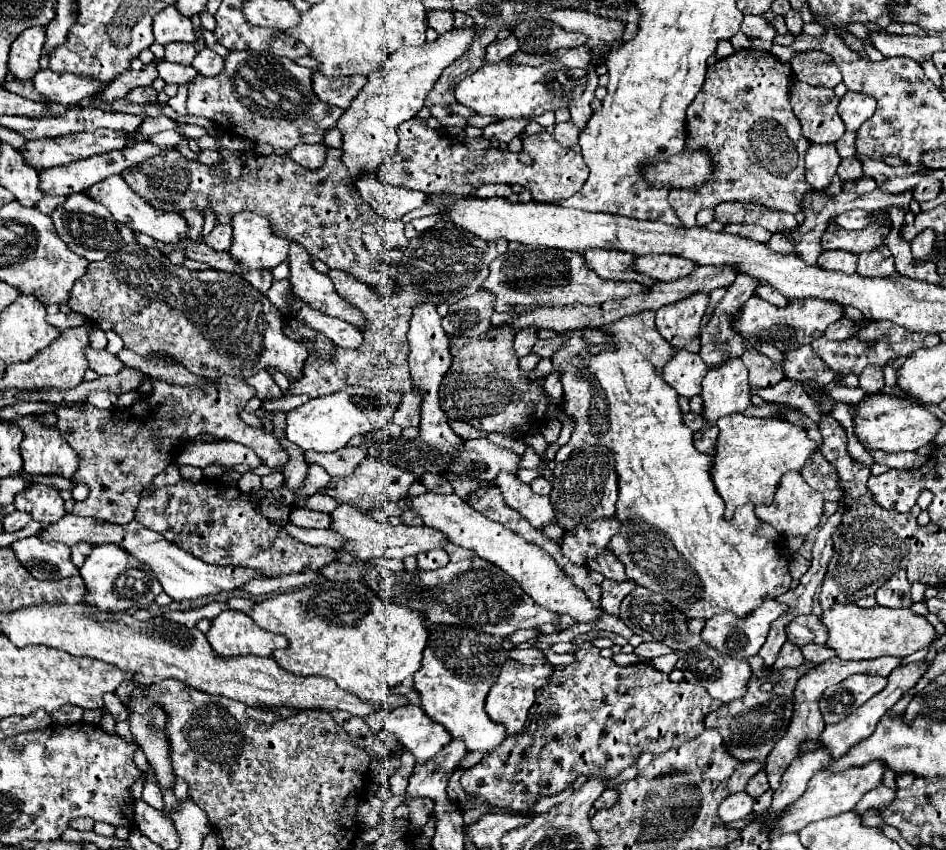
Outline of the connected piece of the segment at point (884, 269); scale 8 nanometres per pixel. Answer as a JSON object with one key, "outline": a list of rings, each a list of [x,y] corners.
{"outline":[[[881,247],[873,253],[859,255],[857,273],[861,273],[863,277],[889,277],[889,273],[895,273],[893,255],[889,247]]]}

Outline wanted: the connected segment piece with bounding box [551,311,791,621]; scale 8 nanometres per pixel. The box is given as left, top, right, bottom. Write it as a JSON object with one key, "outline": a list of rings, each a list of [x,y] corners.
{"outline":[[[655,311],[623,317],[603,329],[613,335],[615,351],[589,355],[587,343],[581,339],[581,331],[575,331],[569,333],[569,345],[551,357],[555,369],[563,373],[563,409],[567,415],[577,419],[571,441],[557,451],[557,459],[563,461],[575,447],[585,443],[605,445],[615,451],[619,475],[617,517],[621,521],[621,531],[611,541],[611,553],[625,565],[625,573],[631,581],[653,593],[661,593],[675,609],[681,609],[689,621],[707,621],[709,617],[725,611],[731,611],[737,617],[749,617],[749,613],[753,613],[765,597],[775,599],[789,591],[791,556],[787,555],[785,538],[781,541],[771,525],[757,519],[755,505],[739,507],[729,521],[723,517],[723,501],[711,479],[713,457],[699,453],[693,447],[693,431],[683,425],[677,391],[663,381],[663,367],[675,351],[657,333]]]}

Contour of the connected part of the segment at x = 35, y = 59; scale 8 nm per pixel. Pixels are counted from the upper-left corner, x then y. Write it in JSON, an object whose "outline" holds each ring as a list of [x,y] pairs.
{"outline":[[[29,27],[13,41],[9,53],[9,71],[17,79],[31,79],[39,71],[43,43],[45,27]]]}

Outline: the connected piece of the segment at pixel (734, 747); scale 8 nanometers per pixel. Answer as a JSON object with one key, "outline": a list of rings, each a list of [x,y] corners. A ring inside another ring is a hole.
{"outline":[[[803,663],[799,669],[781,669],[771,671],[769,677],[751,677],[747,685],[747,693],[729,703],[719,707],[717,711],[709,713],[705,717],[707,729],[717,729],[725,741],[725,747],[729,755],[733,755],[737,761],[759,761],[765,763],[769,749],[785,735],[785,729],[791,719],[791,703],[793,703],[793,689],[801,675],[805,675],[811,669],[811,665]],[[765,689],[765,691],[763,691]]]}

